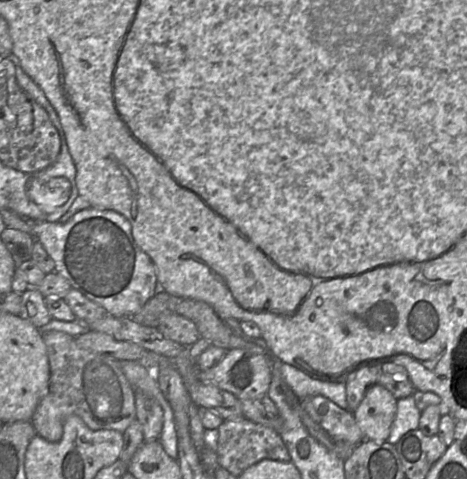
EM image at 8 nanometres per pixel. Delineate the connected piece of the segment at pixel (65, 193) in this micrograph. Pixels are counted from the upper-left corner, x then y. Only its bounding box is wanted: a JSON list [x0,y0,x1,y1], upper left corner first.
[26,177,79,222]

